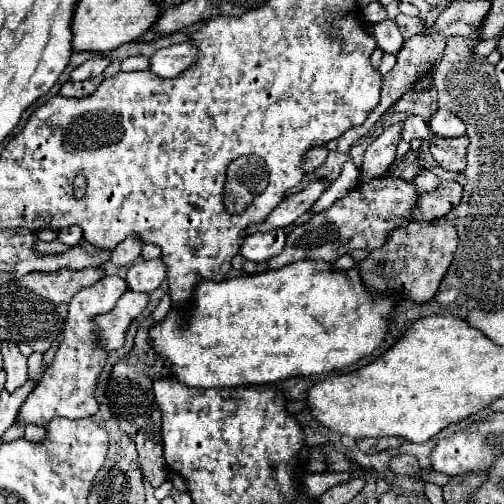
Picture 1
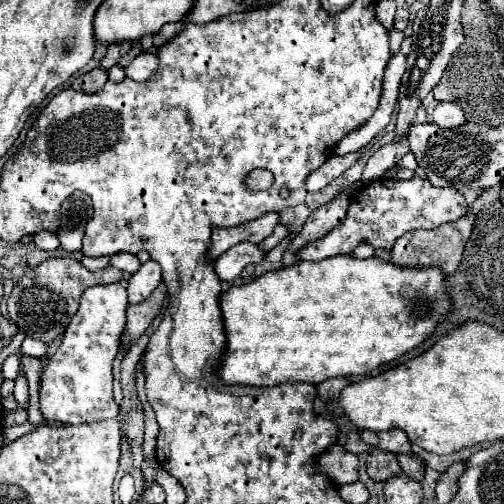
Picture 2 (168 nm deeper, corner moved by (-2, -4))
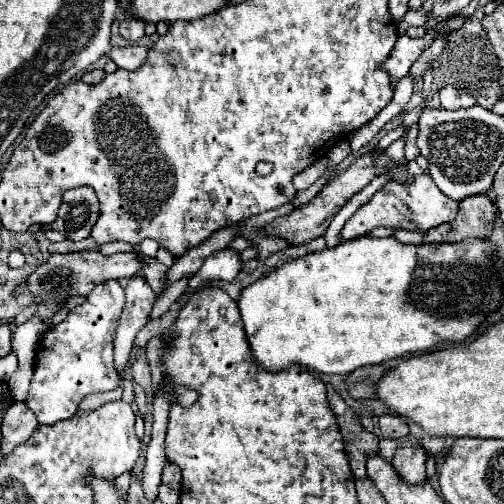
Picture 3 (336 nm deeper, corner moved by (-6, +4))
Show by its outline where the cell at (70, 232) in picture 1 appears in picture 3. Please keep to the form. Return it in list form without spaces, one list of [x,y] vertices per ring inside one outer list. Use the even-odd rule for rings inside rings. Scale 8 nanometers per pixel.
[[[81,186],[75,190],[67,190],[63,194],[63,202],[59,208],[59,216],[55,222],[43,226],[43,230],[63,232],[69,240],[83,240],[91,234],[99,218],[99,200],[93,188]]]

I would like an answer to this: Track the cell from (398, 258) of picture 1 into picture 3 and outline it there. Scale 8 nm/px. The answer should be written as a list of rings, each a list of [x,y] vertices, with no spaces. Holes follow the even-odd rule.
[[[487,194],[469,196],[459,202],[459,214],[453,222],[425,232],[425,242],[461,242],[465,238],[489,238],[493,232],[493,202]]]

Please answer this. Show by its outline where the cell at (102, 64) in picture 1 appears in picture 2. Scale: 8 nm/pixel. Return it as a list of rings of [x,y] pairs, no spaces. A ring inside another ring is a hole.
[[[121,42],[121,44],[111,44],[109,48],[107,48],[107,54],[105,54],[105,58],[99,62],[99,68],[103,68],[103,70],[109,70],[111,66],[115,66],[115,64],[119,64],[119,60],[127,54],[131,50],[131,42]]]

